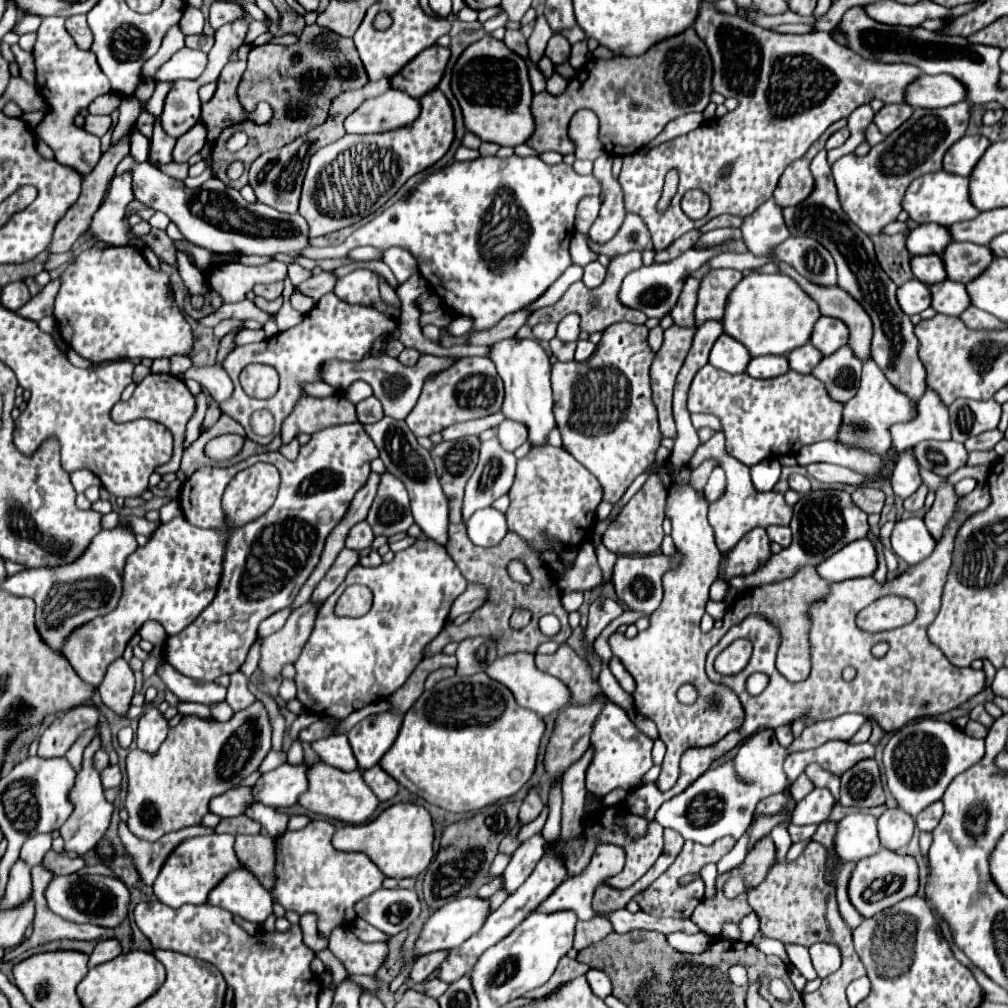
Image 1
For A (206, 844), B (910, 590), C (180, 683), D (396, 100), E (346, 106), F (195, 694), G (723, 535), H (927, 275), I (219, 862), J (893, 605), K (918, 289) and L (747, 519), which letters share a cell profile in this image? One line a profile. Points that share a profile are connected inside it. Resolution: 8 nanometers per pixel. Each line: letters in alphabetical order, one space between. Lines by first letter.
A I
B
C F
D
E
G L
H
J
K

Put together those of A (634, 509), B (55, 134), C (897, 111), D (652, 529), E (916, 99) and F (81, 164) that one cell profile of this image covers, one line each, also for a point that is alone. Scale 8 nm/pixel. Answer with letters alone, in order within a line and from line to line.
A D
B F
C
E

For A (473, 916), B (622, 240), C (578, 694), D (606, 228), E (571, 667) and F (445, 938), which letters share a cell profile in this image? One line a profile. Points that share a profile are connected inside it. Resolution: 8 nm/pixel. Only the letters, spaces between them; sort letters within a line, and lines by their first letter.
A F
B
C E
D

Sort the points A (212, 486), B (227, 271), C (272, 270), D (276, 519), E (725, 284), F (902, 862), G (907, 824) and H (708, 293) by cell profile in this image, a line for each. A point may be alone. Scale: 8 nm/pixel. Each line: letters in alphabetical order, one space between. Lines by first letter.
A D
B C
E H
F
G

